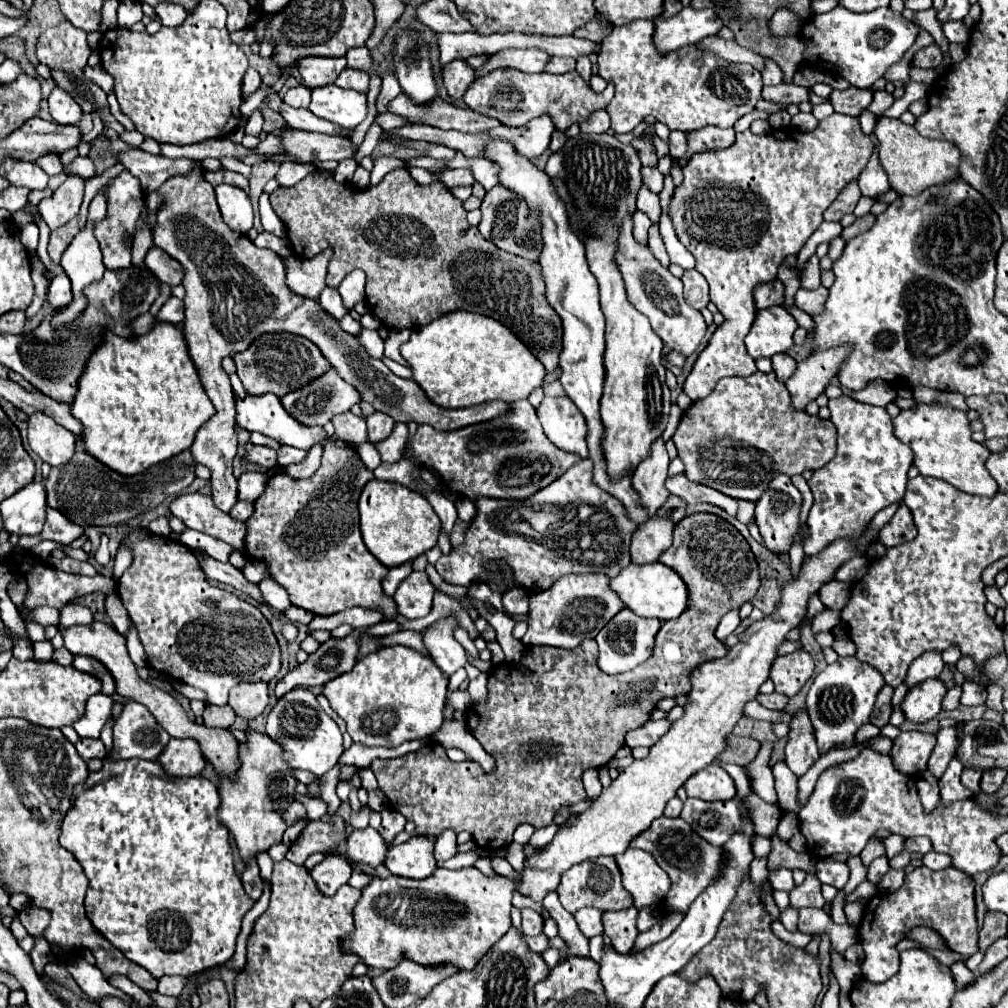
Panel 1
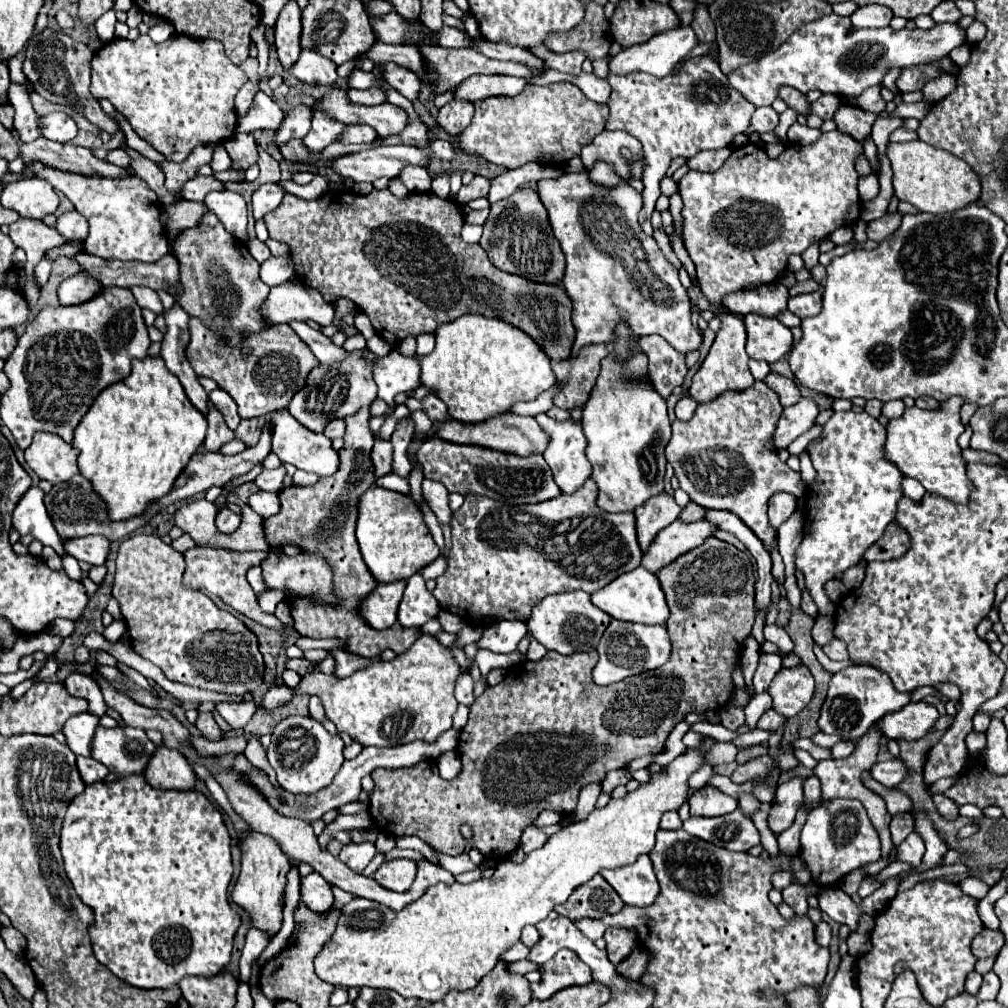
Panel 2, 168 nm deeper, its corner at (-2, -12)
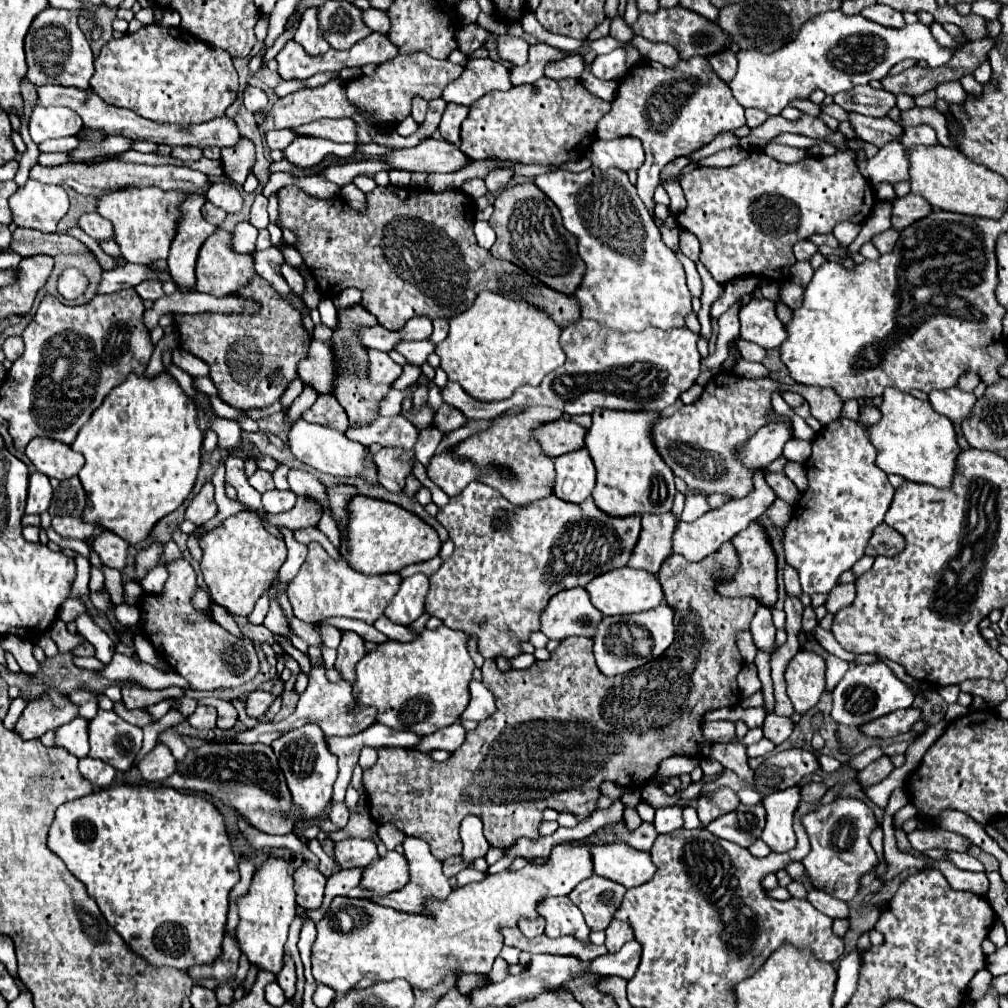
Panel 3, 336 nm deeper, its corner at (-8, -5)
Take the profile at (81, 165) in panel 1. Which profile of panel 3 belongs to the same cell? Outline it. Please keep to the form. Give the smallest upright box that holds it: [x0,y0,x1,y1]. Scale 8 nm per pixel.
[97,186,187,264]

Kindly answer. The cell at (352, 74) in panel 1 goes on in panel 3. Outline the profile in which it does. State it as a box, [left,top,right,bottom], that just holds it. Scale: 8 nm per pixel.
[347,54,473,126]

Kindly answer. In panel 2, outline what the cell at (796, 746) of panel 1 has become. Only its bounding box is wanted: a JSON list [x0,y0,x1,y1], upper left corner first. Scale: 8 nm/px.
[767,777,805,835]

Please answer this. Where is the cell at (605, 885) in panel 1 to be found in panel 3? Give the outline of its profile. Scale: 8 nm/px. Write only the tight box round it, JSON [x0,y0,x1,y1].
[569,876,627,932]

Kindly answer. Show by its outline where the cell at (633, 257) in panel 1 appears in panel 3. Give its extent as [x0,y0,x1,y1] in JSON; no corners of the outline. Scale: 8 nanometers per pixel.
[535,168,691,332]

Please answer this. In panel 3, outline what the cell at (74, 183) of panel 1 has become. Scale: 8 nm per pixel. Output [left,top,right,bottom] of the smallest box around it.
[79,212,113,240]

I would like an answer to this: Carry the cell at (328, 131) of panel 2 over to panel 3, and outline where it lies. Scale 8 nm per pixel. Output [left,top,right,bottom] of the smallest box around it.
[285,138,356,168]

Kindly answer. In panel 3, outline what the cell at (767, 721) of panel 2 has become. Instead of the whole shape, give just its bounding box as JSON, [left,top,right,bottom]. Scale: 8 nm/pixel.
[762,712,793,744]

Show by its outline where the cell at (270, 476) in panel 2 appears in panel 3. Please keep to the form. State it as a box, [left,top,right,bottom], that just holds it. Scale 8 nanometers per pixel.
[249,470,275,494]

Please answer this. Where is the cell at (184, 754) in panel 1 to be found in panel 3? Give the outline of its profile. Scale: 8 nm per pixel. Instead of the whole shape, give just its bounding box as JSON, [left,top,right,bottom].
[137,744,177,782]

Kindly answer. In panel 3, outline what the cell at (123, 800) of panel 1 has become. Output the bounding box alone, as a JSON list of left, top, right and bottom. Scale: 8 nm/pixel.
[49,784,239,968]

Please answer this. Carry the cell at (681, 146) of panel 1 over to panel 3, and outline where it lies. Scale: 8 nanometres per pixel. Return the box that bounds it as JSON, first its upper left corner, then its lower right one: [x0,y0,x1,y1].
[661,156,691,180]

